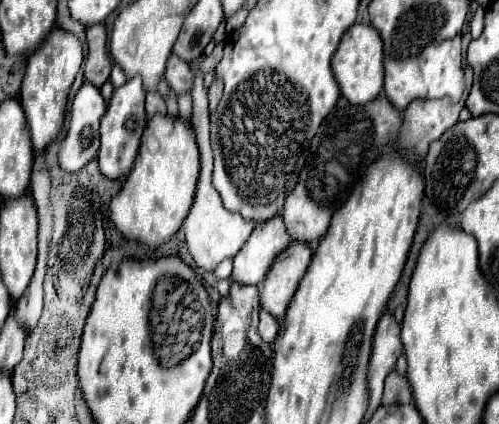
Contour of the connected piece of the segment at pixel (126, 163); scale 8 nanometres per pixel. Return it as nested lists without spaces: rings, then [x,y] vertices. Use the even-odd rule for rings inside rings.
[[[140,76],[130,78],[124,86],[116,88],[110,102],[108,110],[100,120],[100,154],[98,154],[98,164],[100,172],[110,178],[118,180],[126,176],[134,164],[134,158],[138,154],[140,146],[140,136],[146,126],[146,112],[144,112],[144,88]]]

